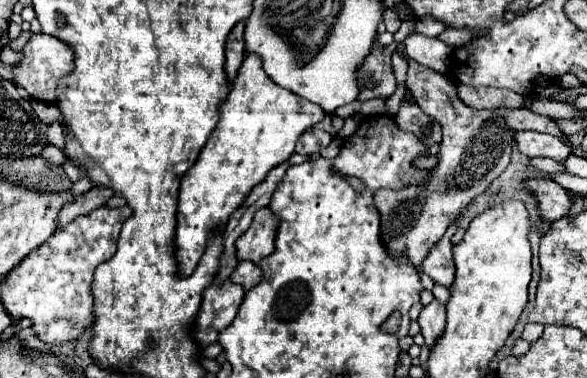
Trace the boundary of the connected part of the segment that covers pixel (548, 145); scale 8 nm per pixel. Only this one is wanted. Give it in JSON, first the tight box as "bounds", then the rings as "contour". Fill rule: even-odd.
{"bounds":[515,131,571,161],"contour":[[[521,131],[515,133],[515,141],[519,143],[519,151],[527,157],[551,157],[555,161],[565,161],[571,155],[571,147],[563,139],[553,135]]]}

